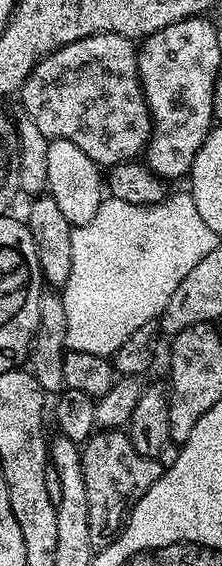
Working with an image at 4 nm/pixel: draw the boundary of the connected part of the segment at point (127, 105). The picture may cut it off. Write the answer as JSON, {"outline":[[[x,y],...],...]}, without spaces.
{"outline":[[[93,34],[69,46],[61,46],[51,52],[29,74],[23,83],[22,111],[31,119],[33,126],[47,136],[48,141],[68,140],[73,146],[85,150],[94,164],[110,166],[134,161],[144,151],[151,138],[151,112],[139,84],[139,57],[136,41],[121,34]]]}

